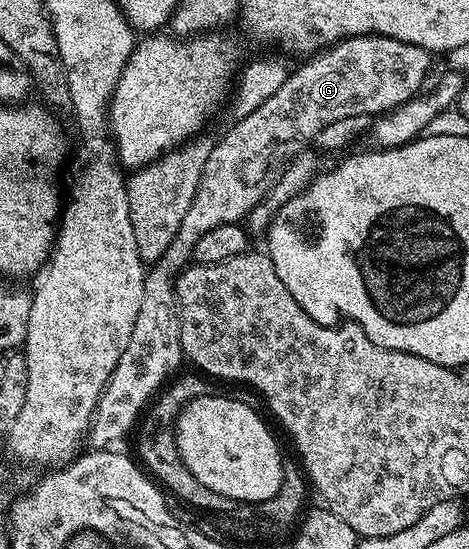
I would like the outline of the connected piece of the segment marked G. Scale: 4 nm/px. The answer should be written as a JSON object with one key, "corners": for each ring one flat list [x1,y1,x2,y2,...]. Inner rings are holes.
{"corners":[[380,33,346,37,343,41,338,41,335,45,329,45,321,49,319,53,309,56,305,61,308,61,305,65,300,65,297,69,295,66,289,72,286,83,282,83,282,87,278,87,278,91,274,91,274,95,270,95,270,99,266,99,262,107,258,107,258,111,250,111,250,115,246,115,241,121,231,126,233,129,221,141,217,140,213,144,210,159,206,159,206,167,202,171,202,179,194,195,194,203,190,203,190,211,186,211,186,219,182,219,182,227,178,227,178,235,174,235,170,247,166,247,164,254,144,274,142,307,138,307,138,319,134,319,134,331,130,331,130,343,126,343,126,351,122,351,122,359,118,359,98,399,92,424,88,427,86,441,87,444,92,444,89,446,93,450,107,450,115,446,112,444,122,440,128,432,129,436,137,428,146,406,157,396,161,386,177,372,175,369,179,367,180,361,185,360,184,348,180,342,180,305,176,301,176,279,193,260,192,252,194,247,198,247,198,239,202,239,206,231,211,231,214,227,222,227,222,223,243,222,251,210,267,197,273,182,289,161,315,142,318,131,322,131,322,127,330,123,338,123,338,119,347,117,379,115,396,111,399,105,406,104,416,92,419,94,423,90,427,71,434,65,433,54,421,45,402,43,398,39,390,39]]}

